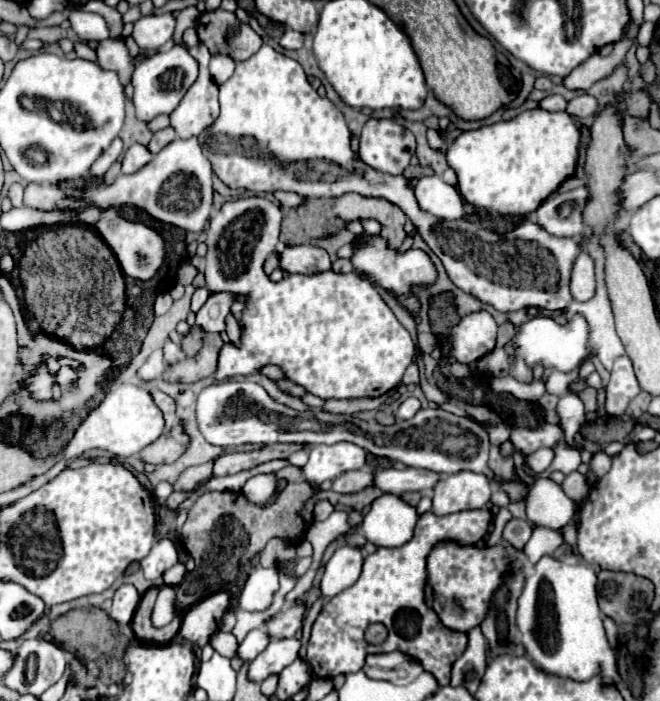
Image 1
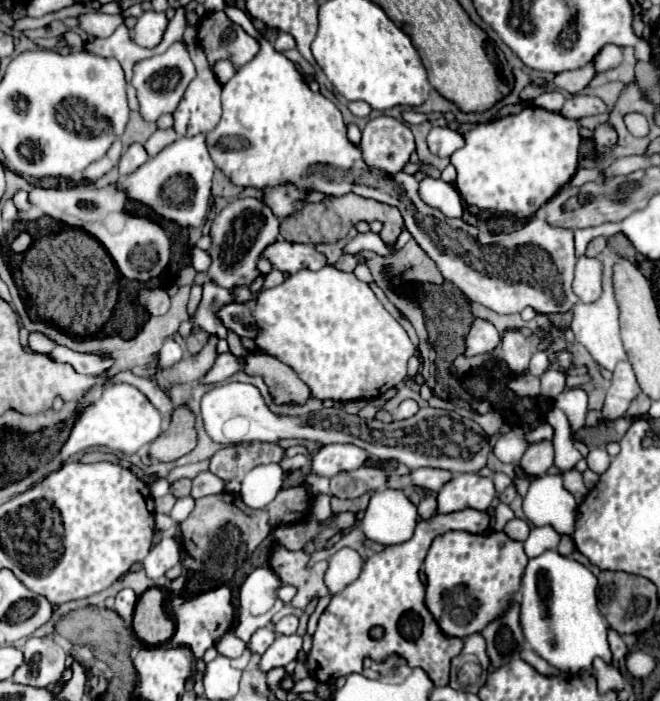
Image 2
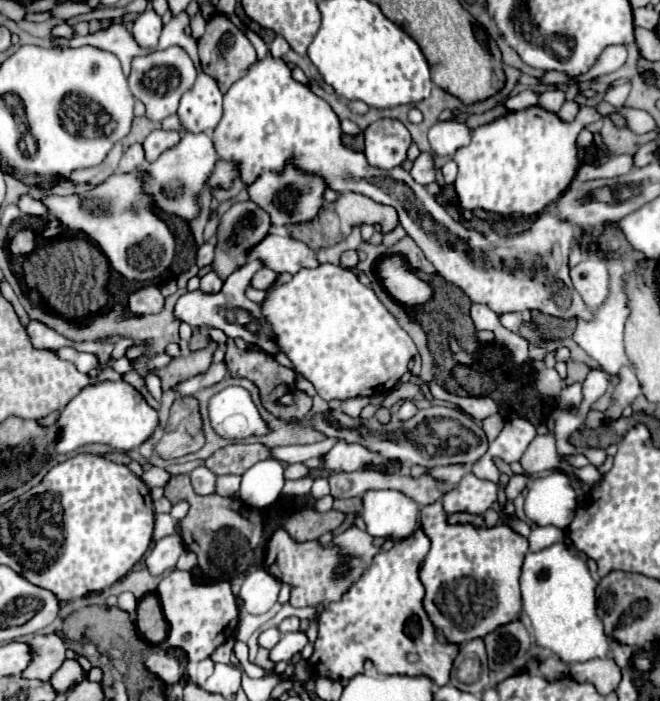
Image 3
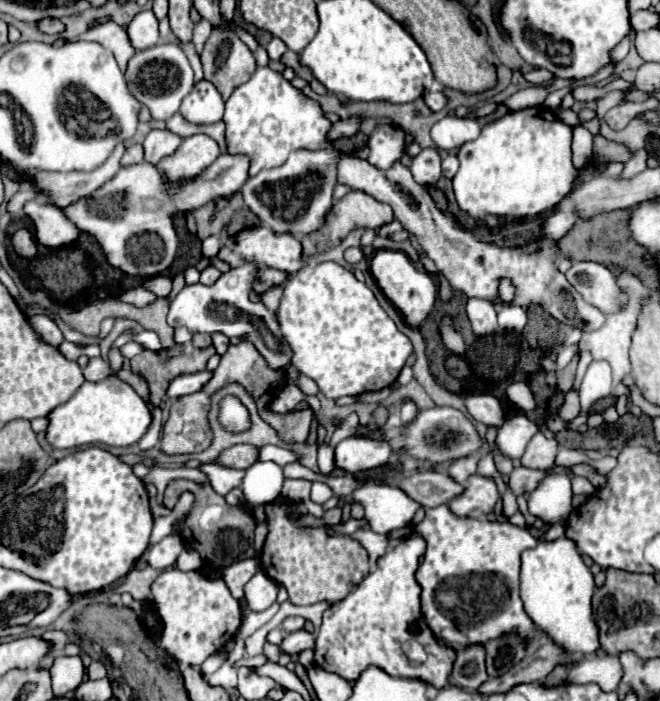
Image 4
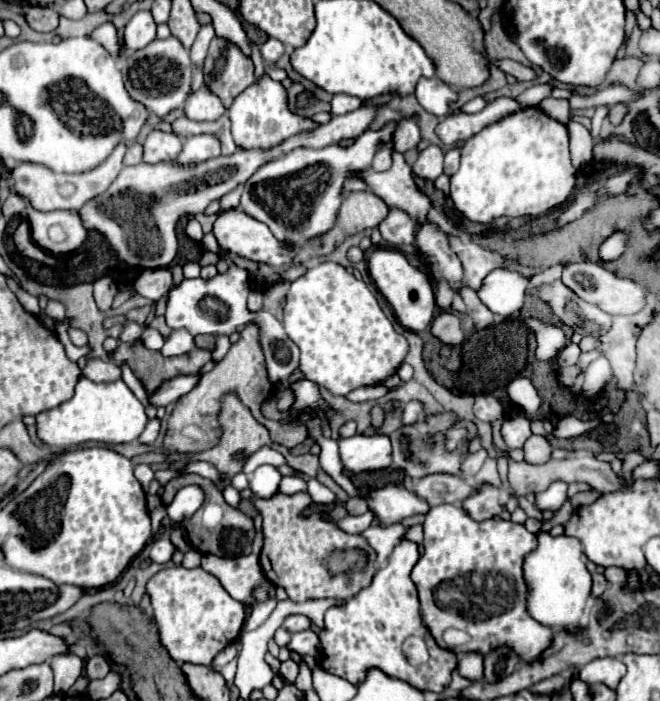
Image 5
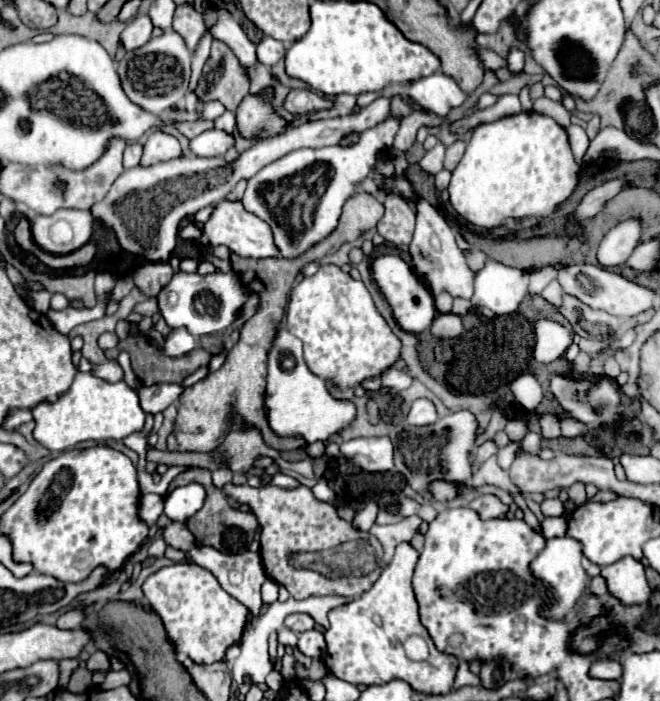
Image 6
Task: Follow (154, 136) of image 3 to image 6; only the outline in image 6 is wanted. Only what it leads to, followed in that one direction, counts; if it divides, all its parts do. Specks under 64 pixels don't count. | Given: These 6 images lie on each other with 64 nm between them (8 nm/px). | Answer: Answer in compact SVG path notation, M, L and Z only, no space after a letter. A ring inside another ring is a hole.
M156 130L154 134L148 136L146 144L144 144L144 156L142 156L142 166L152 166L158 164L162 160L172 160L182 156L182 148L180 142L170 136L170 134L162 134L162 130Z

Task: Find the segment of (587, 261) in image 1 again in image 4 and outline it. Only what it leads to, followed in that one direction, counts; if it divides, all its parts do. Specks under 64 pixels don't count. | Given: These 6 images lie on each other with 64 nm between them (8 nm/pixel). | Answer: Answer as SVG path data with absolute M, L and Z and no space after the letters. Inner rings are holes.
M574 262L566 276L580 296L602 312L616 312L626 302L624 292L618 290L614 274L604 264Z

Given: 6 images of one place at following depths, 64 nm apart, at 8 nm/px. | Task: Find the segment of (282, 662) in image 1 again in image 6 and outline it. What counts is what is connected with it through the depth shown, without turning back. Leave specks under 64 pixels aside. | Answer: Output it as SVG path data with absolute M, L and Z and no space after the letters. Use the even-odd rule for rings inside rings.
M308 630L298 636L298 650L304 656L320 658L324 654L324 636L318 630Z

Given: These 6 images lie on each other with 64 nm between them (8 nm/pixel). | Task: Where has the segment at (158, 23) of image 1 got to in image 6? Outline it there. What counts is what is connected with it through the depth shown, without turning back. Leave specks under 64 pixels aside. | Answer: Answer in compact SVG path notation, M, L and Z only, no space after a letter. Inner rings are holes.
M138 14L126 24L126 28L124 28L122 36L120 36L120 42L124 44L126 50L136 50L136 48L144 46L152 38L152 30L154 30L154 26L152 26L150 16Z

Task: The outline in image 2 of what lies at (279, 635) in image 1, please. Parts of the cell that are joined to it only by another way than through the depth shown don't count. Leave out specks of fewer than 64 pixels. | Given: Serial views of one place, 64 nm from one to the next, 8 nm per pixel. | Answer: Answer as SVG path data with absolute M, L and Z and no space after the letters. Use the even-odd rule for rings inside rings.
M294 614L284 616L280 622L274 624L274 632L276 632L276 634L286 634L286 636L294 634L296 628L298 628L298 616L294 616Z

